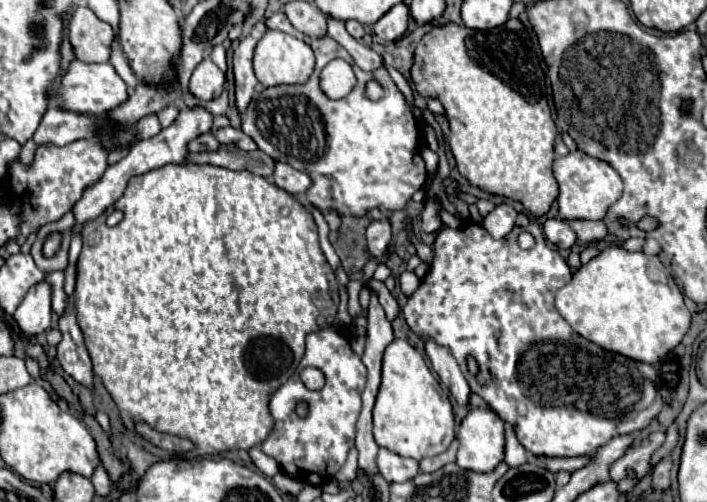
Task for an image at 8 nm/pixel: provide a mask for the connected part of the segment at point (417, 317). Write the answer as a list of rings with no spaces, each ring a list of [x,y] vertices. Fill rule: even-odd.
[[[466,224],[466,226],[456,228],[456,230],[452,230],[452,228],[442,228],[442,230],[438,230],[436,242],[434,242],[434,252],[436,252],[434,262],[430,264],[426,276],[422,278],[420,288],[414,292],[414,296],[408,298],[408,302],[406,302],[406,306],[404,306],[402,312],[404,312],[404,318],[406,318],[406,322],[408,322],[408,326],[412,328],[414,334],[418,334],[420,338],[434,338],[438,344],[444,344],[444,346],[448,346],[448,348],[452,350],[452,356],[456,358],[456,362],[460,364],[460,368],[464,370],[464,374],[466,374],[466,378],[468,378],[470,390],[476,392],[504,422],[508,422],[508,424],[514,428],[516,438],[520,440],[520,444],[522,444],[530,454],[534,454],[534,456],[550,456],[550,458],[590,456],[590,454],[596,452],[596,448],[600,448],[602,444],[606,444],[610,438],[622,434],[620,430],[622,430],[622,424],[624,424],[624,422],[634,420],[634,418],[638,416],[638,412],[642,412],[644,408],[648,408],[648,406],[654,402],[654,398],[656,398],[656,386],[654,386],[656,370],[654,370],[650,364],[644,366],[644,364],[640,364],[640,362],[636,362],[636,360],[630,360],[630,358],[626,358],[626,356],[622,356],[622,354],[608,352],[608,350],[600,348],[598,344],[582,338],[580,334],[576,334],[576,332],[568,326],[568,322],[558,314],[558,310],[556,310],[556,306],[554,306],[554,296],[556,296],[558,288],[562,288],[562,286],[572,278],[572,272],[570,272],[566,260],[564,260],[556,250],[552,250],[552,248],[548,246],[548,242],[546,242],[540,226],[530,224],[530,226],[526,226],[526,232],[530,232],[530,234],[534,236],[534,240],[536,240],[534,248],[530,248],[530,250],[522,250],[522,248],[518,246],[518,242],[516,242],[516,238],[518,238],[518,234],[520,234],[520,228],[518,228],[518,226],[516,226],[510,234],[506,234],[504,238],[500,238],[500,240],[494,240],[490,234],[486,234],[486,228],[480,226],[480,224]],[[468,356],[476,358],[476,362],[478,362],[480,366],[486,364],[486,368],[488,368],[490,374],[492,374],[492,384],[488,384],[488,386],[478,386],[478,384],[476,384],[474,374],[470,374],[468,368],[466,368],[466,358],[468,358]]]

